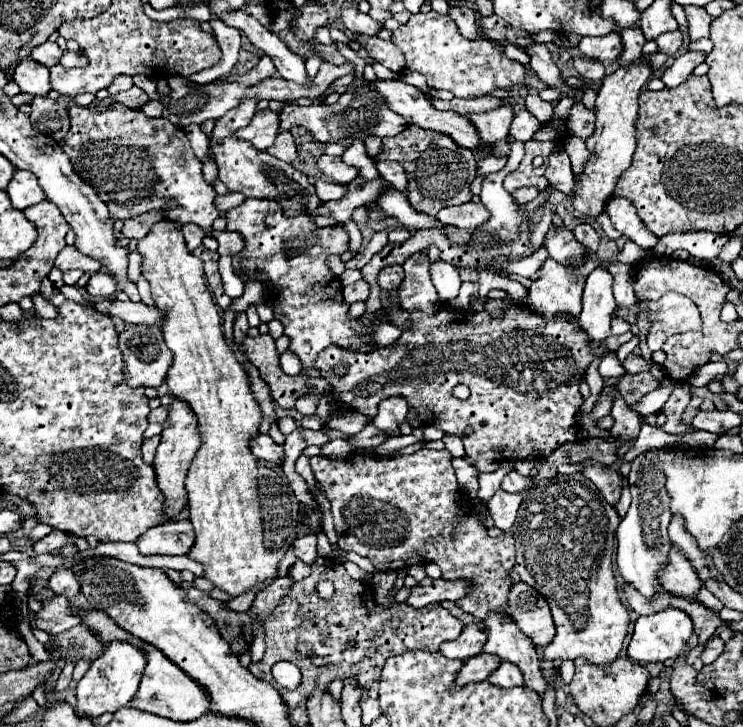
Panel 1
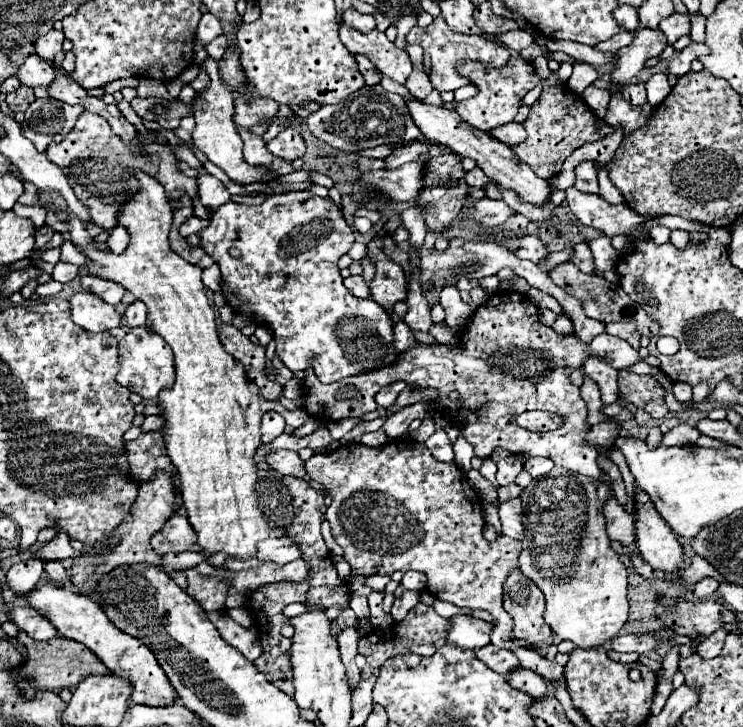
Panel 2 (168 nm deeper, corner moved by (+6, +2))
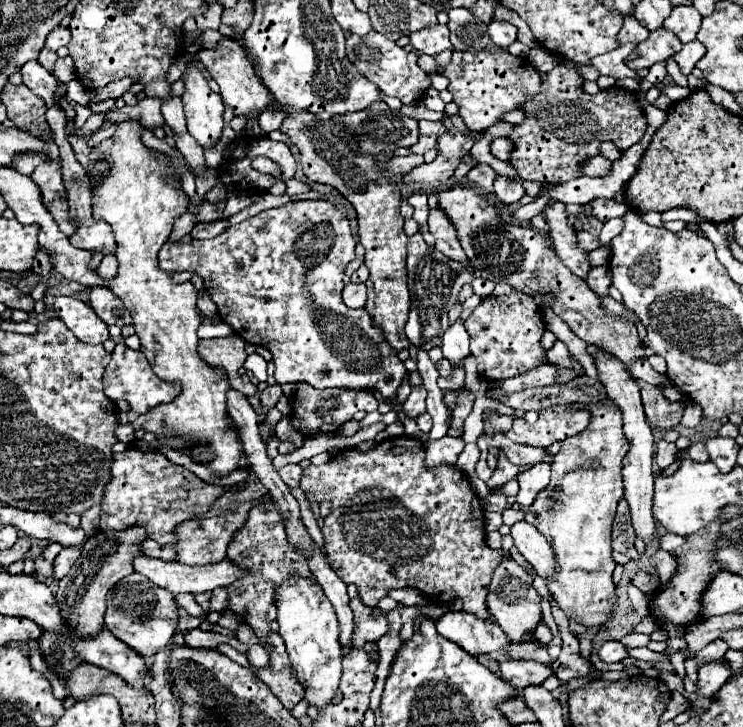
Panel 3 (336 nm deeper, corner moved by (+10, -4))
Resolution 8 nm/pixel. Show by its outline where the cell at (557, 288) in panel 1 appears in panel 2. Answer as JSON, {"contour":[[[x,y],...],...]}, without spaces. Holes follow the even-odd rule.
{"contour":[[[565,312],[559,314],[557,320],[553,322],[553,330],[555,330],[555,332],[573,332],[573,322],[571,322],[571,318],[569,318]]]}

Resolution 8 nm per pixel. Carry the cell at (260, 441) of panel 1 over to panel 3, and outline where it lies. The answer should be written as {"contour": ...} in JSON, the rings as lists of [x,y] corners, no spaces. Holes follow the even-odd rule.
{"contour":[[[287,464],[287,466],[283,466],[281,470],[279,470],[279,476],[281,476],[281,480],[289,486],[289,488],[293,488],[293,486],[299,486],[299,478],[301,478],[301,466],[299,464]]]}

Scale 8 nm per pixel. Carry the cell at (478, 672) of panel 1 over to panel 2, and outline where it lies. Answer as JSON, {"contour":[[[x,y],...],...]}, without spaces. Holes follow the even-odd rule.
{"contour":[[[487,644],[483,646],[479,652],[477,652],[477,658],[489,666],[493,672],[497,674],[507,674],[511,672],[513,668],[519,666],[519,660],[517,656],[511,652],[511,650],[505,650],[505,648],[497,648],[493,644]]]}

